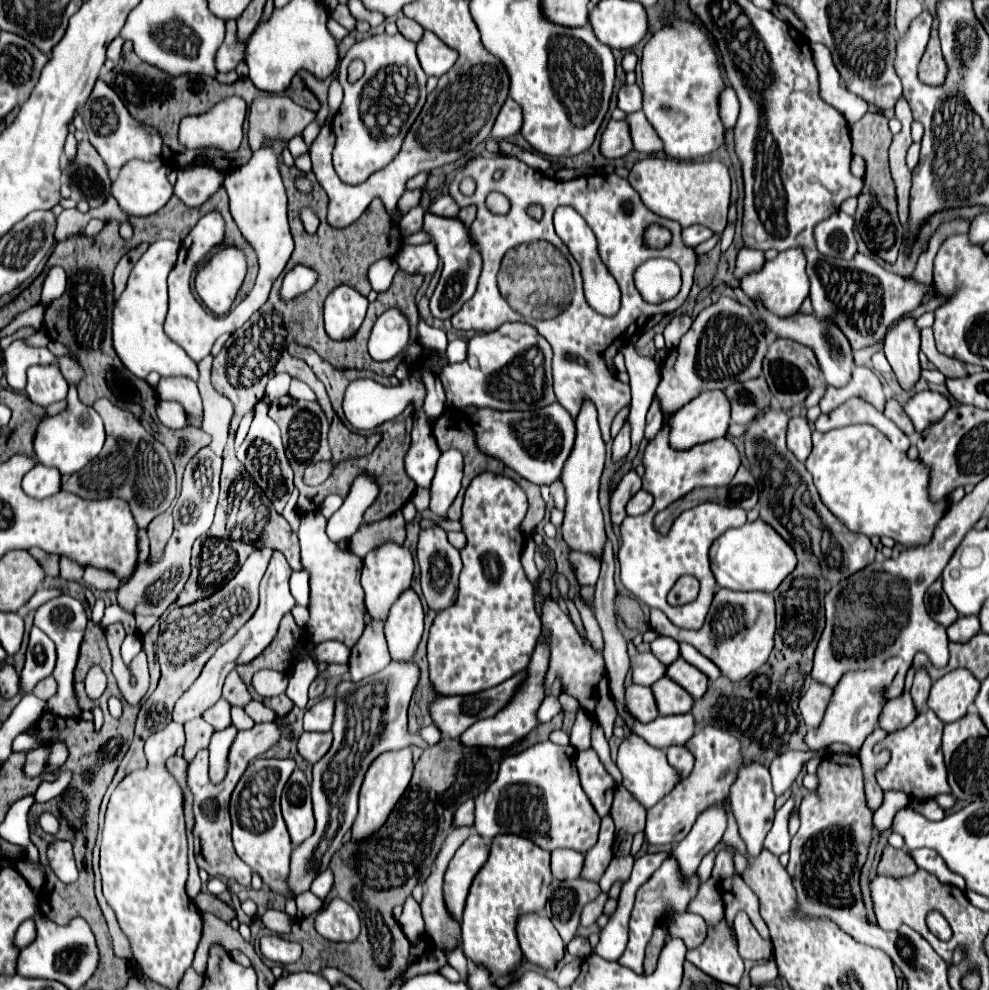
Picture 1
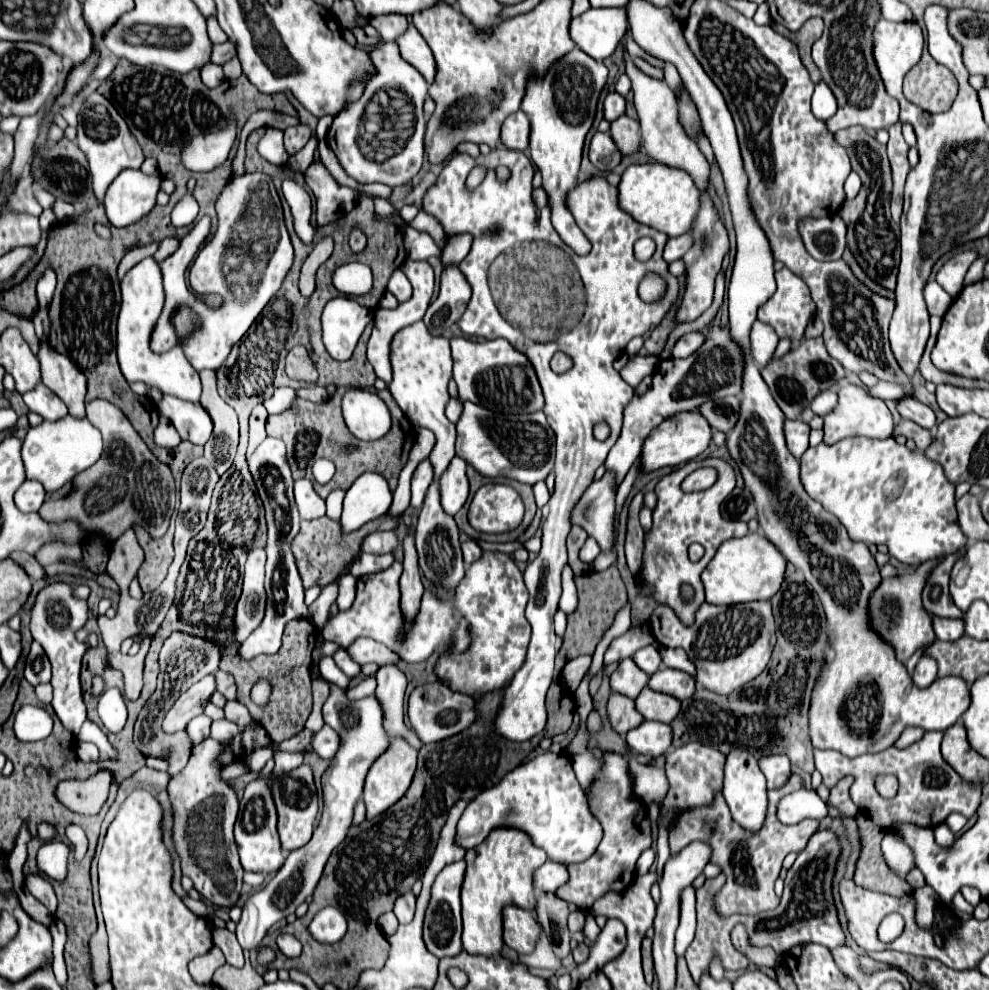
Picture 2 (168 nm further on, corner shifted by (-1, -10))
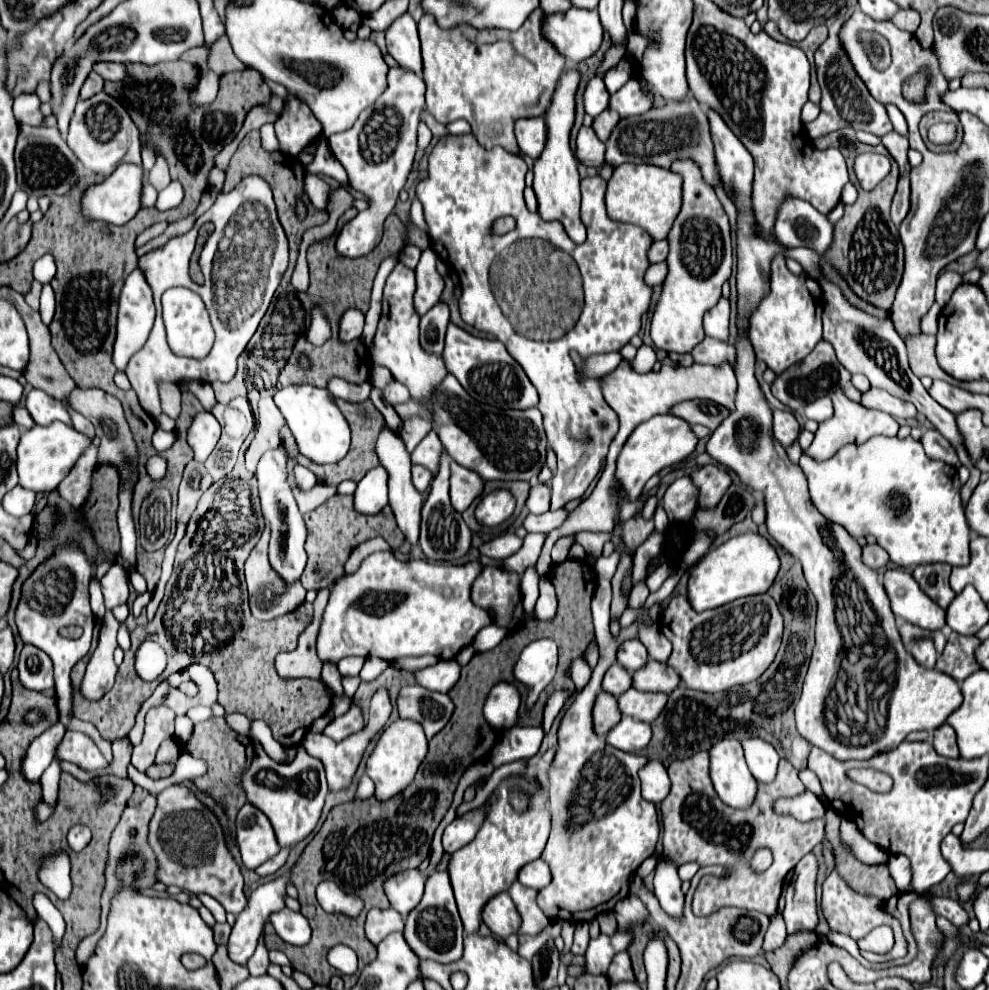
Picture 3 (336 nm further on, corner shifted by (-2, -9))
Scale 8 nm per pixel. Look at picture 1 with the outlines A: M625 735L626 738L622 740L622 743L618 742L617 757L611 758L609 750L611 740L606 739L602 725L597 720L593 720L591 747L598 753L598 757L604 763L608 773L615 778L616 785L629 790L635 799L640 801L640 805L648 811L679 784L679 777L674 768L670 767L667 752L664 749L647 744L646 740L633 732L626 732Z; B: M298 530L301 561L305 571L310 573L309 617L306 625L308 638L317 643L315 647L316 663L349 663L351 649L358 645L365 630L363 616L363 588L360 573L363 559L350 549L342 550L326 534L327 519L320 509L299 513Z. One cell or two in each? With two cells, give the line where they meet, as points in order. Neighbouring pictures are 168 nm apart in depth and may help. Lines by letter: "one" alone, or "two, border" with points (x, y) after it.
A: two, border (614, 758), (615, 766), (621, 776), (621, 785)
B: two, border (317, 643), (326, 639), (333, 639), (341, 641), (350, 649)

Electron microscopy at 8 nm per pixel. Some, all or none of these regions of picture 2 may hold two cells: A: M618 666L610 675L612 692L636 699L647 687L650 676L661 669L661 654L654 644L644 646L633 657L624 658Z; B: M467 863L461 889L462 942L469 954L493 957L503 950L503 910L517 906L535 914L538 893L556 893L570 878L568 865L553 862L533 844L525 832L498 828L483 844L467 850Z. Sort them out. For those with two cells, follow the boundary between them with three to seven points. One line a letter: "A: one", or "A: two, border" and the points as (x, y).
A: two, border (633, 657), (634, 663), (649, 677)
B: two, border (547, 858), (533, 874), (533, 885), (537, 893)

